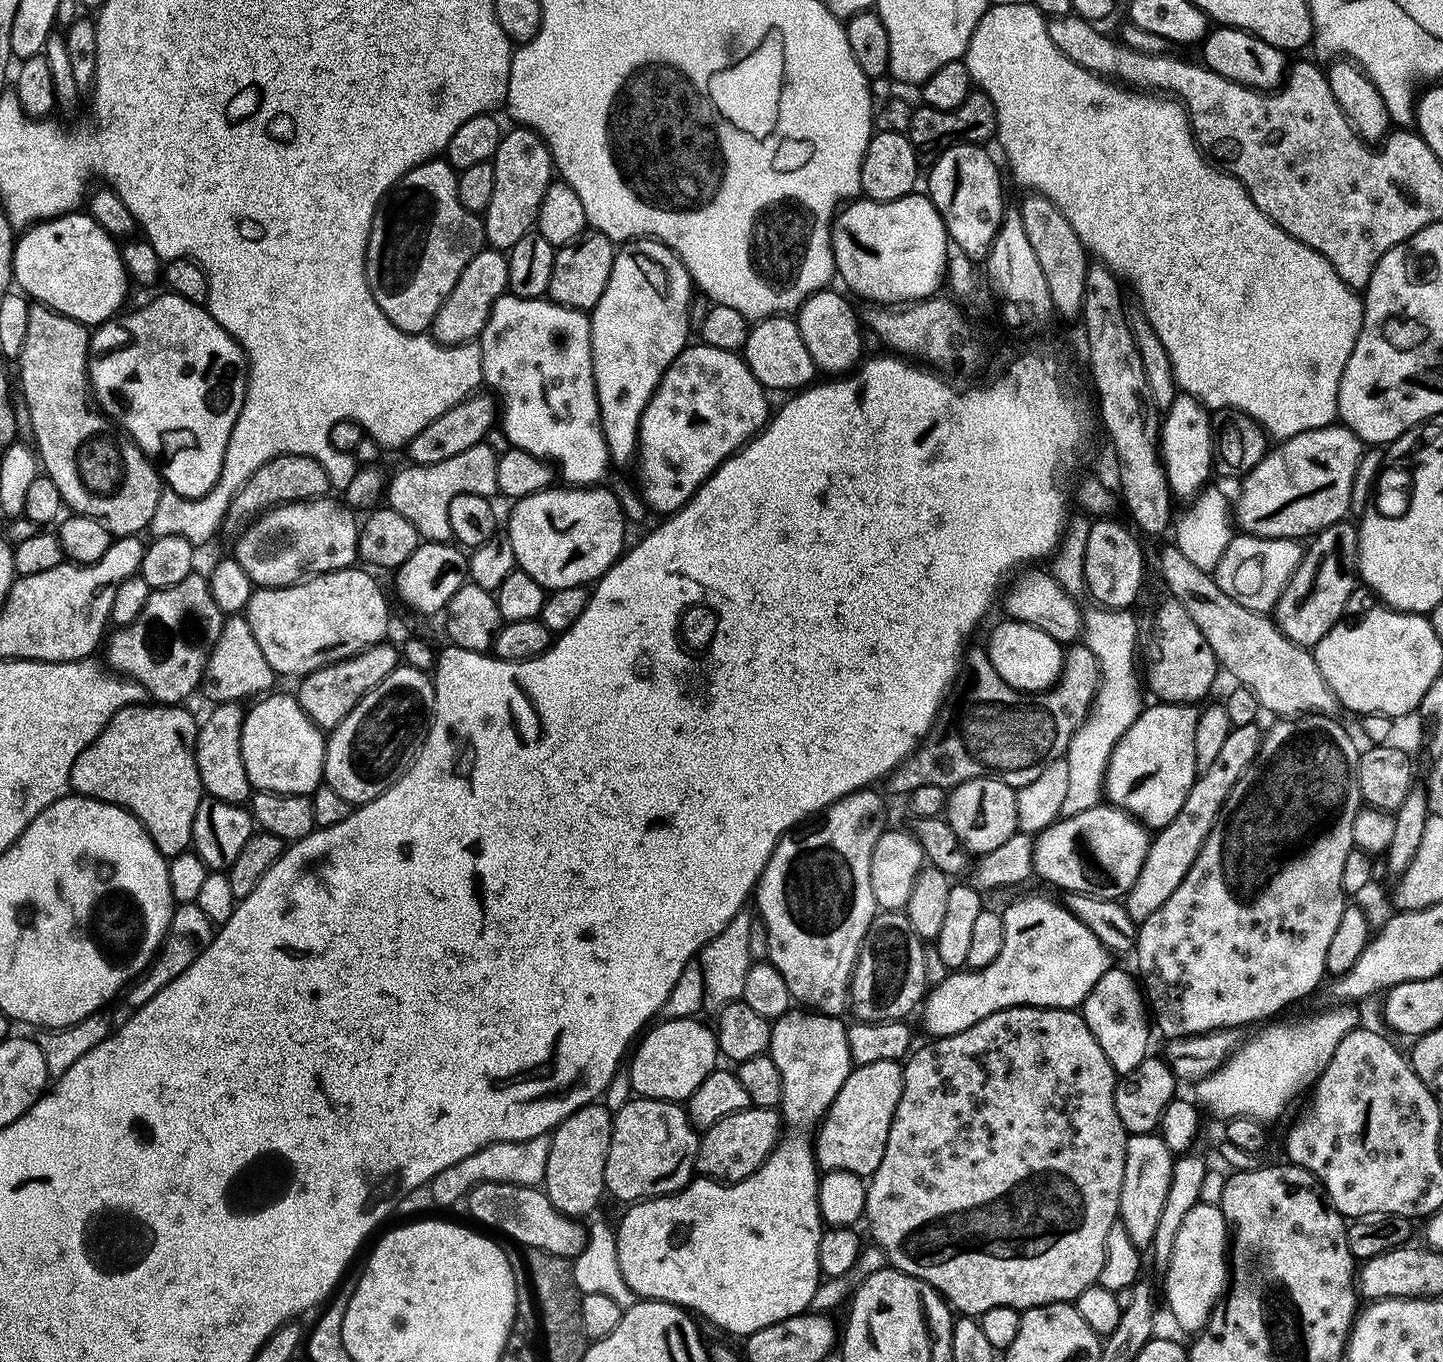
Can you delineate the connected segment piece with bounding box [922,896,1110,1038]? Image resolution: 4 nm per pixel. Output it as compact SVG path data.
M1028 896L1008 909L1003 909L1006 942L1002 942L1002 954L994 958L990 966L979 970L964 970L959 974L948 974L940 985L927 993L923 1005L924 1028L929 1037L943 1038L962 1034L978 1022L1008 1008L1066 1008L1076 1010L1088 999L1088 995L1098 986L1105 974L1110 971L1110 953L1102 946L1087 926L1063 903L1047 900L1044 896Z

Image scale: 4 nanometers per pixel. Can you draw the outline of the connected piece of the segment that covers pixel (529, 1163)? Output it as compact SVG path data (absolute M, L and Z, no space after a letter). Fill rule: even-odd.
M551 1135L531 1139L524 1143L494 1143L479 1151L478 1154L466 1158L457 1166L448 1167L437 1178L432 1180L430 1193L433 1200L444 1208L450 1208L460 1203L479 1184L508 1184L522 1188L541 1187L546 1176L546 1166L549 1165Z

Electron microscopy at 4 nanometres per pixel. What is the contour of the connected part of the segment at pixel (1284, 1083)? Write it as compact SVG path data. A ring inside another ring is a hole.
M1344 1006L1340 1009L1342 1009L1341 1012L1324 1012L1321 1016L1314 1017L1313 1020L1302 1021L1301 1024L1278 1024L1280 1022L1276 1022L1260 1030L1265 1030L1265 1032L1258 1033L1249 1044L1241 1043L1219 1069L1199 1082L1201 1100L1199 1103L1205 1109L1208 1107L1214 1115L1221 1116L1221 1121L1224 1122L1238 1118L1254 1118L1261 1122L1278 1119L1287 1110L1292 1096L1302 1091L1307 1084L1308 1087L1315 1085L1322 1073L1328 1069L1328 1063L1334 1058L1338 1046L1342 1046L1346 1037L1356 1031L1358 1027L1354 1010L1356 1008Z

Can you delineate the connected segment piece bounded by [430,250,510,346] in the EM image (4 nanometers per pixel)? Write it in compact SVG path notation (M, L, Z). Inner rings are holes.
M495 250L479 252L474 262L470 262L470 266L462 270L462 278L458 278L458 286L454 286L450 298L442 306L440 313L436 315L436 322L430 329L436 343L455 346L479 341L490 322L493 306L509 291L509 278L510 266L505 253Z

